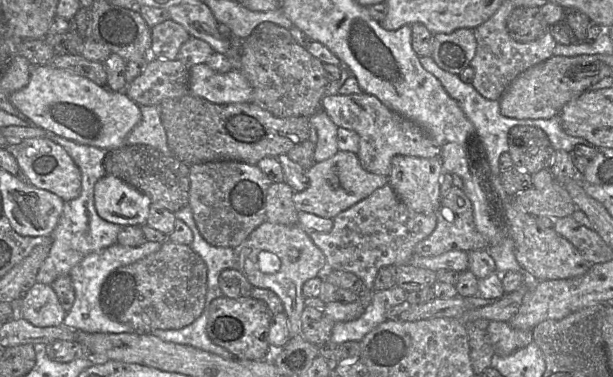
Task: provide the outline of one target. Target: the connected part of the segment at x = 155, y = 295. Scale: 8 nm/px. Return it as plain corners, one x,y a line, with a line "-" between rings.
167,239
157,252
112,272
102,286
100,305
108,318
130,325
134,333
179,330
201,316
207,289
207,266
203,259
190,245

